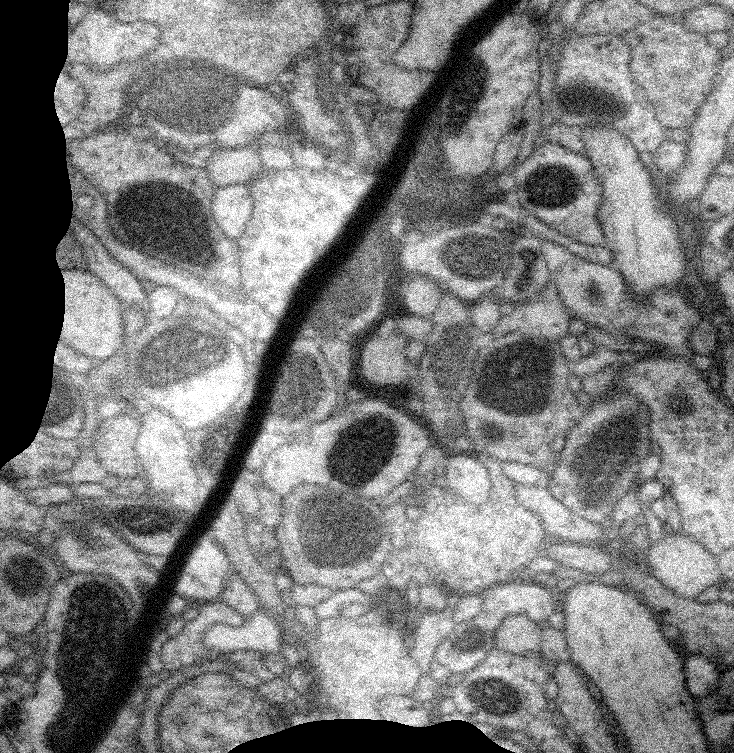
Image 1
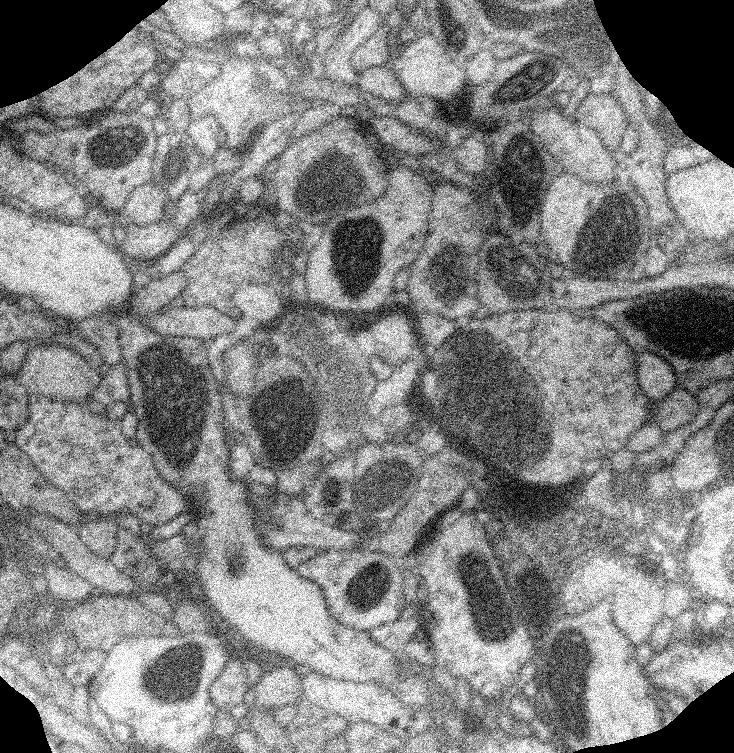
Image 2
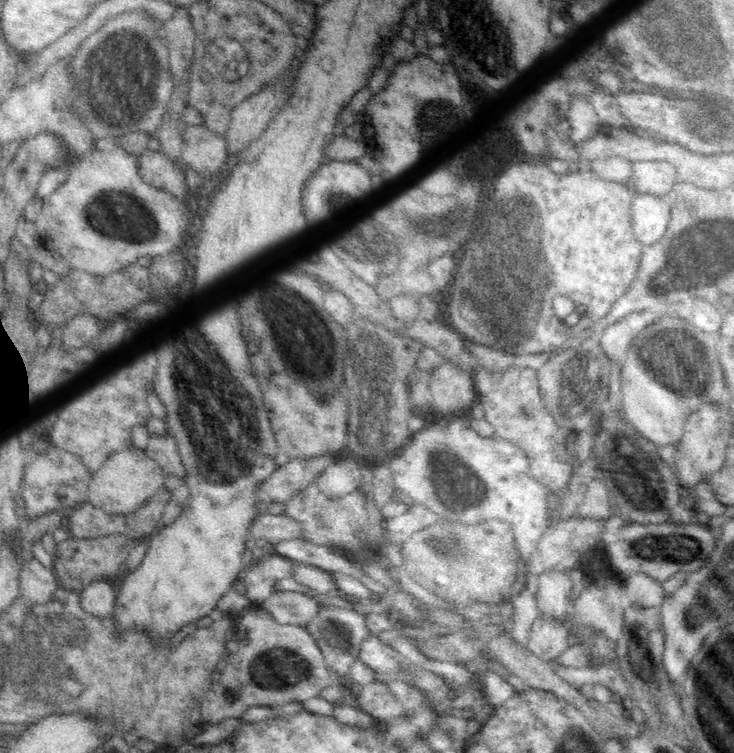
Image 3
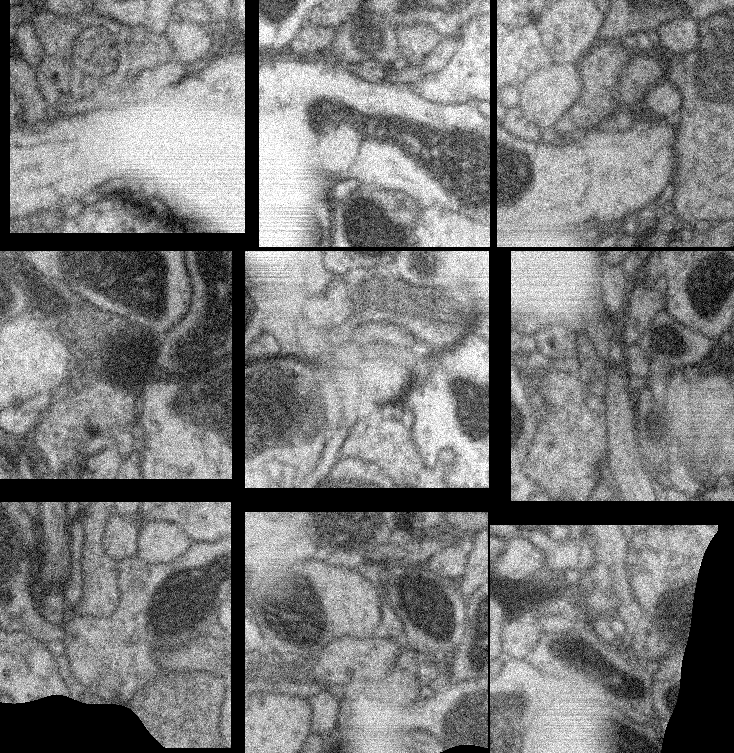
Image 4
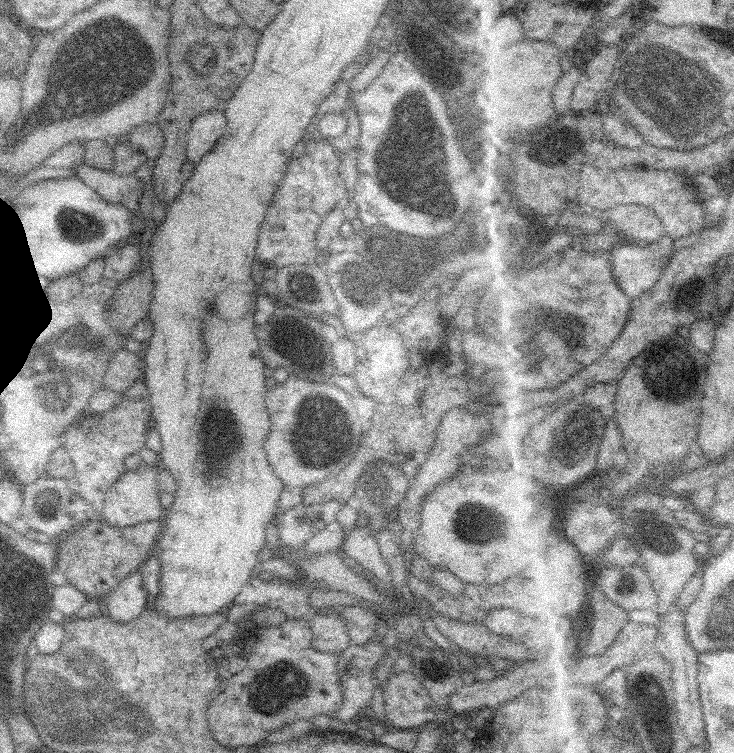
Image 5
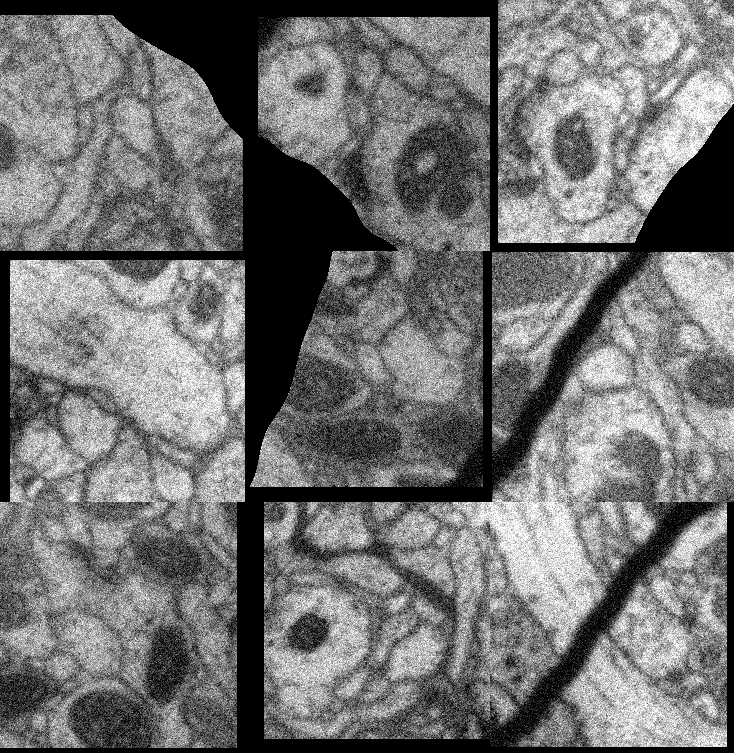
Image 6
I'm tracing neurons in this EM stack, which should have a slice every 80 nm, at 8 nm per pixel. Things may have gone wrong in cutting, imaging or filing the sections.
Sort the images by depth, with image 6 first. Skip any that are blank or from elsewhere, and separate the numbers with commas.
6, 5, 4, 3, 2, 1

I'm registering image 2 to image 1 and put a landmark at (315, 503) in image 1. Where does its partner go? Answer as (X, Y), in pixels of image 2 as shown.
(369, 194)

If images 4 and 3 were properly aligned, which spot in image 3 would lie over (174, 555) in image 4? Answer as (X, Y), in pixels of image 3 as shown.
(653, 236)

